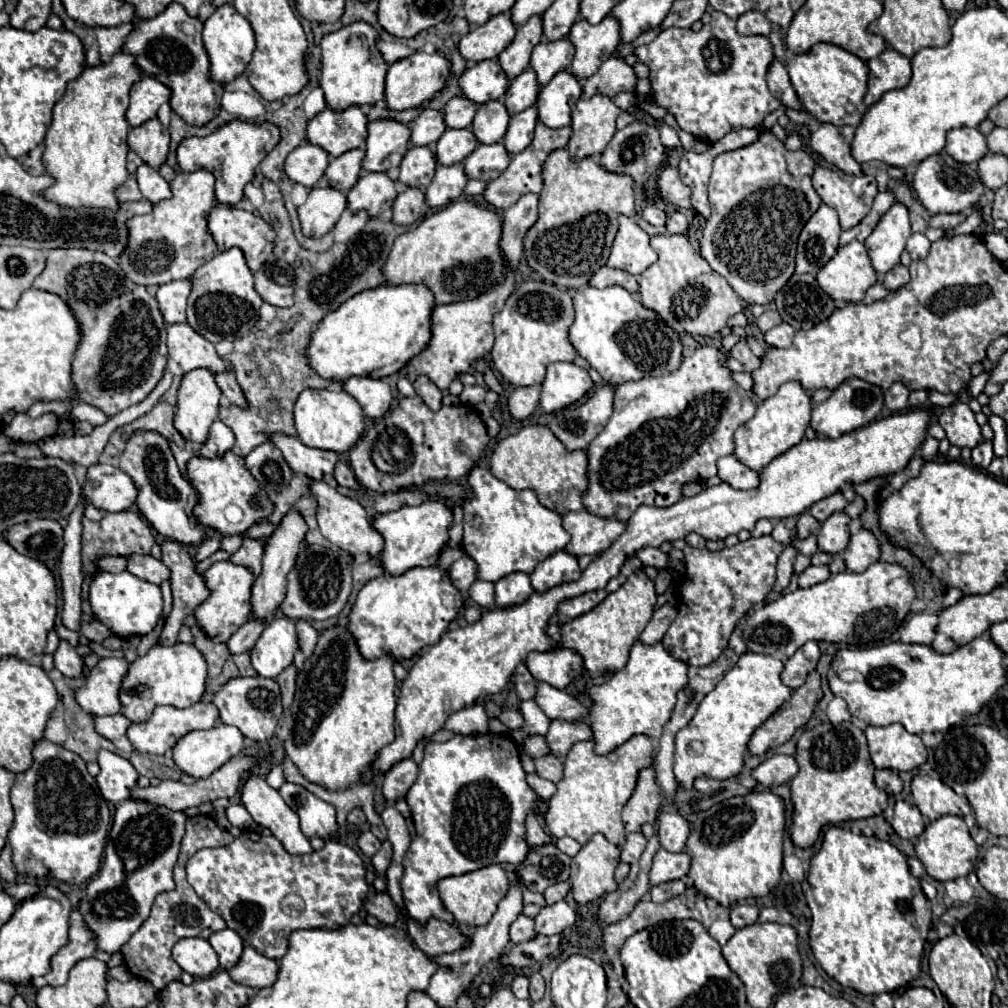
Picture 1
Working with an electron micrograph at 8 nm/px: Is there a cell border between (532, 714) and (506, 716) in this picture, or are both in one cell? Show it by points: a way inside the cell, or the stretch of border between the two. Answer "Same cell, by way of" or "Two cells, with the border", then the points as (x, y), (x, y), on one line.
Two cells, with the border (508, 731), (516, 730), (517, 728), (521, 728), (521, 726), (523, 725), (524, 720), (521, 711)

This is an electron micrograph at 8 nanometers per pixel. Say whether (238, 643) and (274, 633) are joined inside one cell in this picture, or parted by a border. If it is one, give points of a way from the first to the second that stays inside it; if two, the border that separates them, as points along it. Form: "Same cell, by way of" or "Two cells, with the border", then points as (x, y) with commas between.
Two cells, with the border (250, 653), (250, 651), (253, 649), (253, 646), (255, 646), (255, 642), (257, 642), (259, 636), (261, 636), (263, 630), (267, 627), (268, 623)

